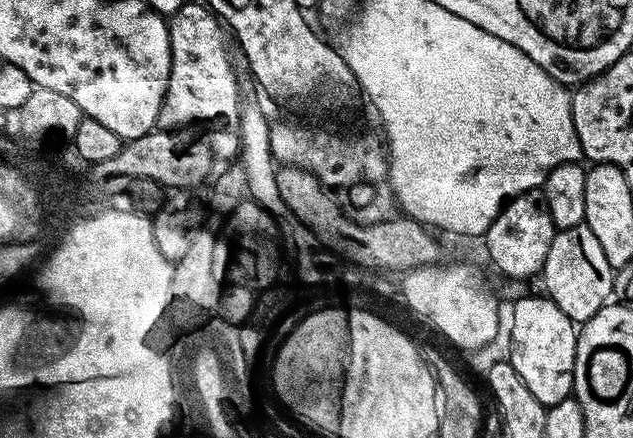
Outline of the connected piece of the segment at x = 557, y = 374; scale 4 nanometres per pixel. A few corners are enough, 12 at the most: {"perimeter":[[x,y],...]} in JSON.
{"perimeter":[[515,303],[508,360],[542,405],[573,394],[578,329]]}

